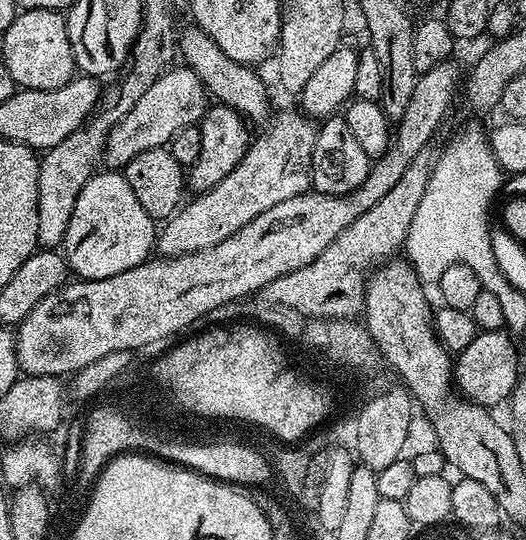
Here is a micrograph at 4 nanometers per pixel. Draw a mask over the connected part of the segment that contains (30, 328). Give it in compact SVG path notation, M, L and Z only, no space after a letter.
M453 61L442 62L435 68L423 71L412 90L408 107L395 125L389 148L385 155L377 158L361 187L344 195L322 194L315 190L292 196L283 203L276 204L262 212L251 224L222 240L212 248L200 252L186 253L180 257L167 258L158 256L147 259L126 272L117 273L104 280L74 280L54 290L44 300L40 300L32 312L16 328L16 354L19 369L28 376L52 375L54 377L70 376L81 371L85 365L108 356L111 352L128 350L136 352L138 348L156 344L184 329L202 316L215 313L226 303L238 302L242 298L259 293L272 280L287 275L288 272L310 264L316 256L324 252L340 232L352 224L357 216L370 211L381 197L396 186L400 177L412 160L427 149L432 136L445 118L458 80L458 70Z

